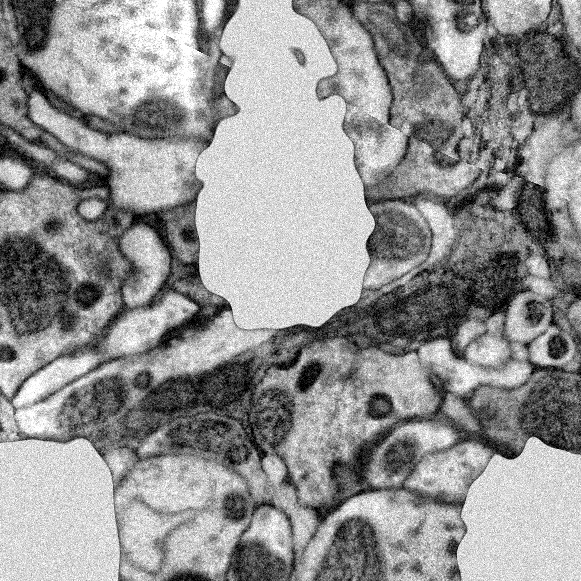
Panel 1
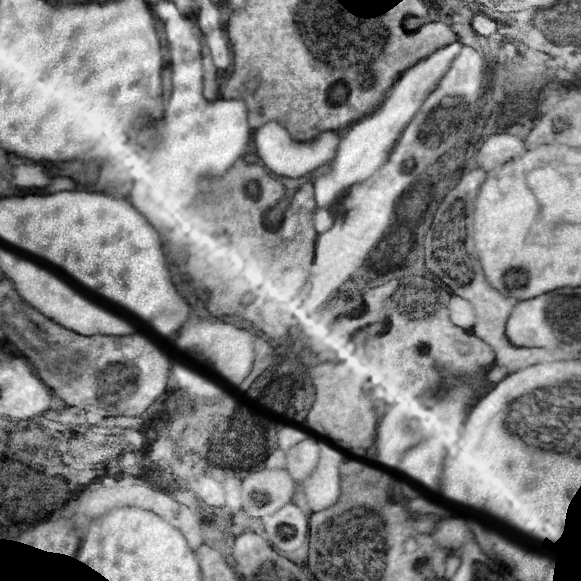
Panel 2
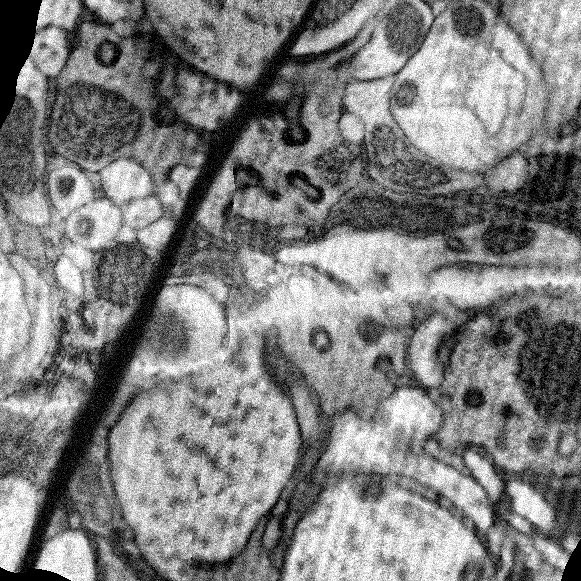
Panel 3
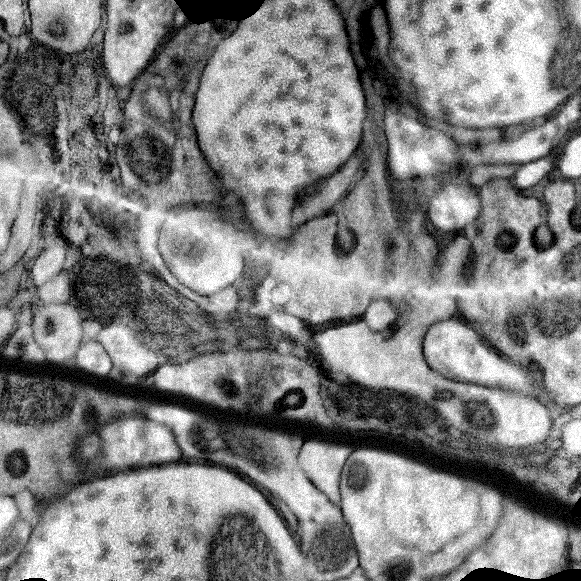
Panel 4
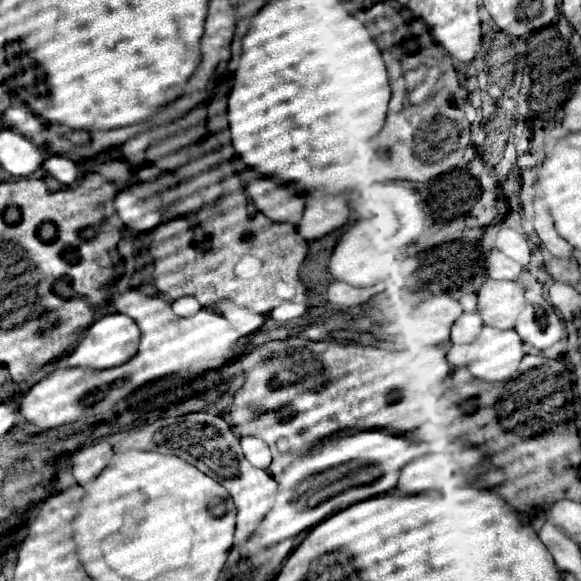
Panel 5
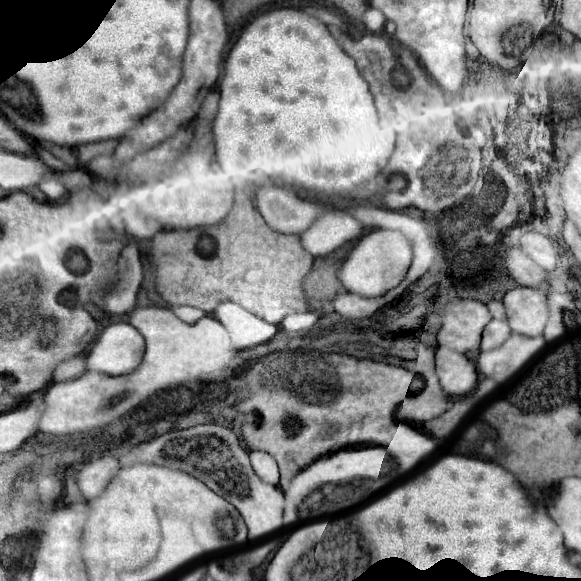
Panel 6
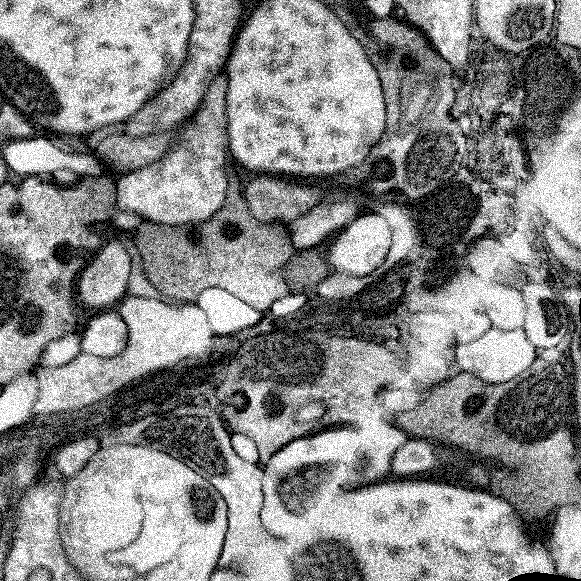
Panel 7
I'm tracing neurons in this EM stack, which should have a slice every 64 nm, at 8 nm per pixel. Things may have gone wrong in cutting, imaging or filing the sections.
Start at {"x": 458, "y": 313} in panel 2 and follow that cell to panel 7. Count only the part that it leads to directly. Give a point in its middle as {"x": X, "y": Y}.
{"x": 246, "y": 449}

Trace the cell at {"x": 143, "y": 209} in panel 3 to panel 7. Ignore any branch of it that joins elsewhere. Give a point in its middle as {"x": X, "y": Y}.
{"x": 474, "y": 326}

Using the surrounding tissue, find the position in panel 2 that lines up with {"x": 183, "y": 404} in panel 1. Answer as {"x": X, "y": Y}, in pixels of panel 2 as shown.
{"x": 423, "y": 214}

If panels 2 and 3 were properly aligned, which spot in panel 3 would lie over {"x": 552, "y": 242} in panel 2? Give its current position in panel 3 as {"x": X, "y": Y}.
{"x": 447, "y": 77}

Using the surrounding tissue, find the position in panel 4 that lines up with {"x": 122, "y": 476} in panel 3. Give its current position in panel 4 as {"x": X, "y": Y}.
{"x": 208, "y": 79}

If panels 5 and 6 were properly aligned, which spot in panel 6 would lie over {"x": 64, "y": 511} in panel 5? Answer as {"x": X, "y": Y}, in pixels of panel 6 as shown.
{"x": 76, "y": 529}

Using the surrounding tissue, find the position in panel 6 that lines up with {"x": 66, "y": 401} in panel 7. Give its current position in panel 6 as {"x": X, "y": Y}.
{"x": 80, "y": 415}

